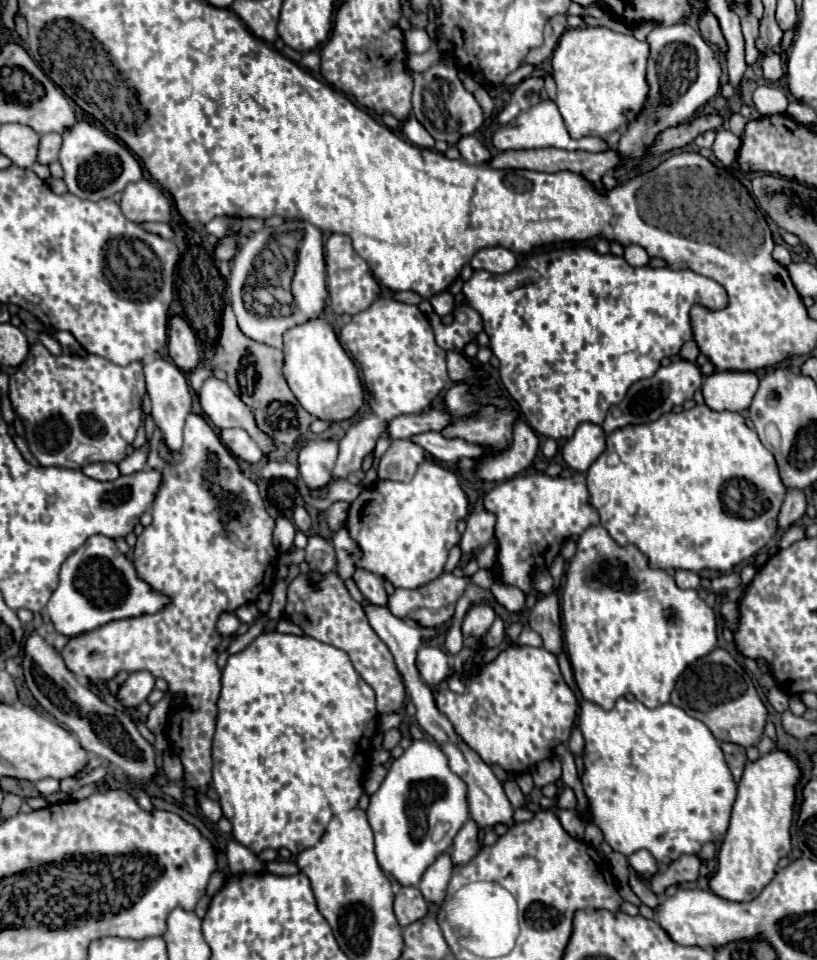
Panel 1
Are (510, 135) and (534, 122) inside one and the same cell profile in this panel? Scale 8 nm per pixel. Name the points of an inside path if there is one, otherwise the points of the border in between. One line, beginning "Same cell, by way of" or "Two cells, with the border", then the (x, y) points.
Same cell, by way of (523, 135)

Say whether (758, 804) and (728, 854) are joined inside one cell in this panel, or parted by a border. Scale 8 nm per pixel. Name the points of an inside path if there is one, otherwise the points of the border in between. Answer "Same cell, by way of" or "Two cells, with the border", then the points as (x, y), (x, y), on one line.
Same cell, by way of (757, 830), (746, 827), (726, 849)

